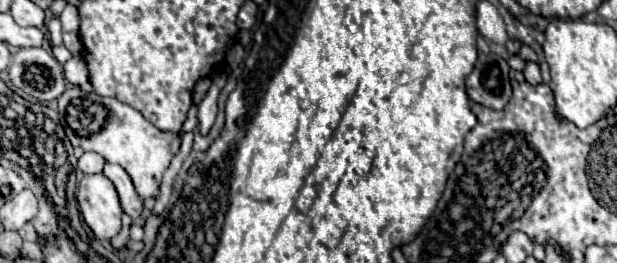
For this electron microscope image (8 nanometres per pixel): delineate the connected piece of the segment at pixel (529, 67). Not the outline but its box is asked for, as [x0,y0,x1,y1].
[523,61,541,85]

